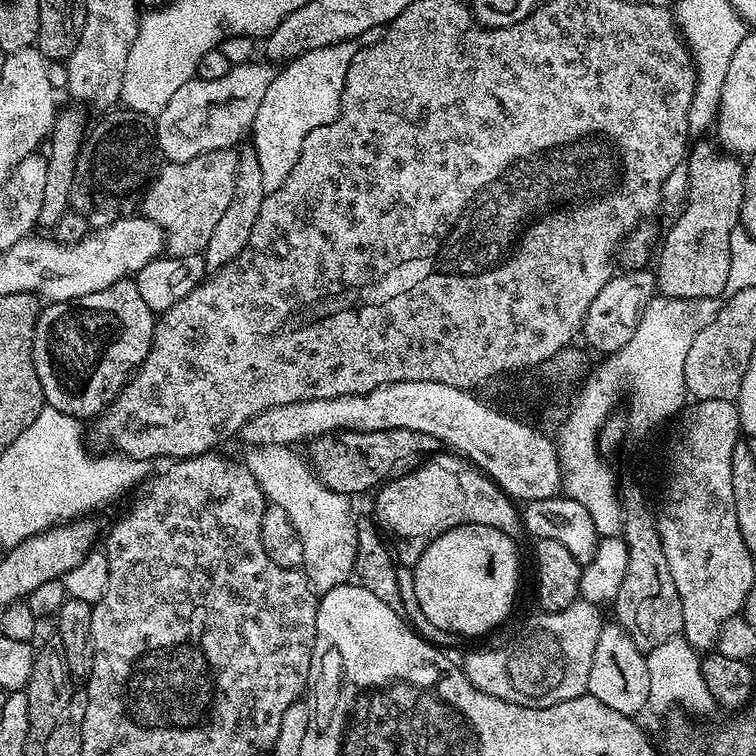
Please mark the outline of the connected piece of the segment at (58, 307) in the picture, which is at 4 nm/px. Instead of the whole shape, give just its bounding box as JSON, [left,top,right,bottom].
[32,278,157,422]

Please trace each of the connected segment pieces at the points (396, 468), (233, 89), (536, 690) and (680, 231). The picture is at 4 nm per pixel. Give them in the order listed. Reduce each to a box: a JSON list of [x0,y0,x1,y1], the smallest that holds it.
[[306,430,442,498],[154,61,280,163],[462,598,606,708],[654,143,744,300]]

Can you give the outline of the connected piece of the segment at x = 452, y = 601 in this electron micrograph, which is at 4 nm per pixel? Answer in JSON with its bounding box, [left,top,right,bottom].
[412,524,520,636]

